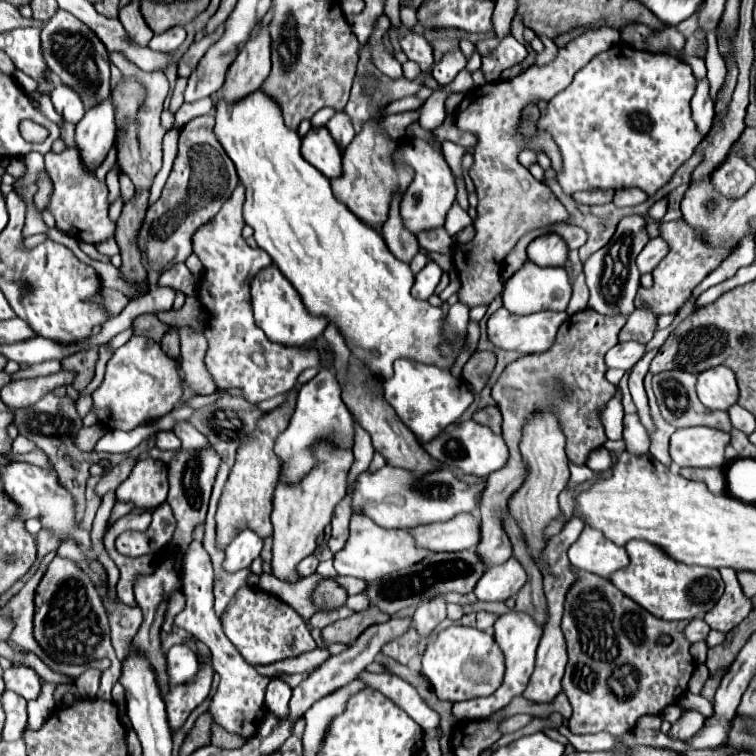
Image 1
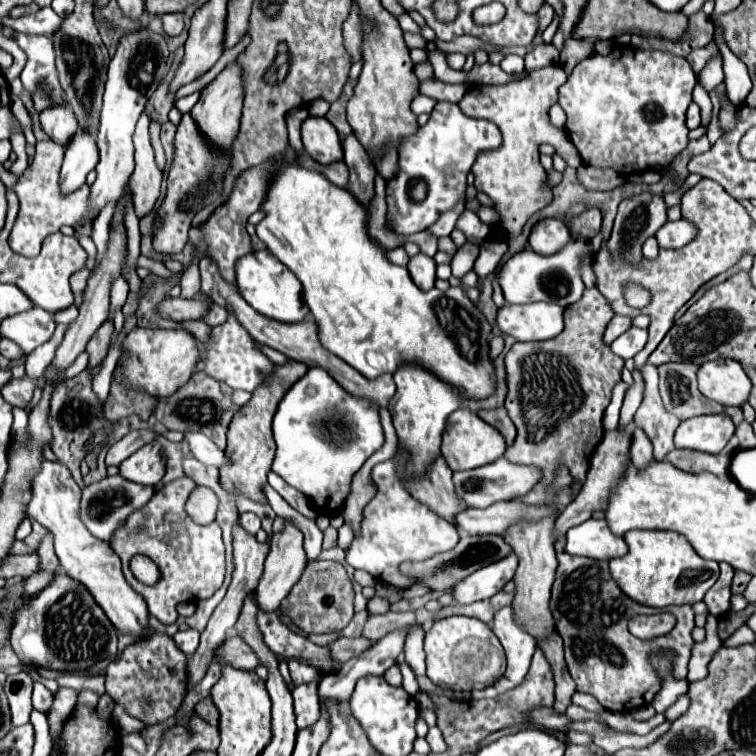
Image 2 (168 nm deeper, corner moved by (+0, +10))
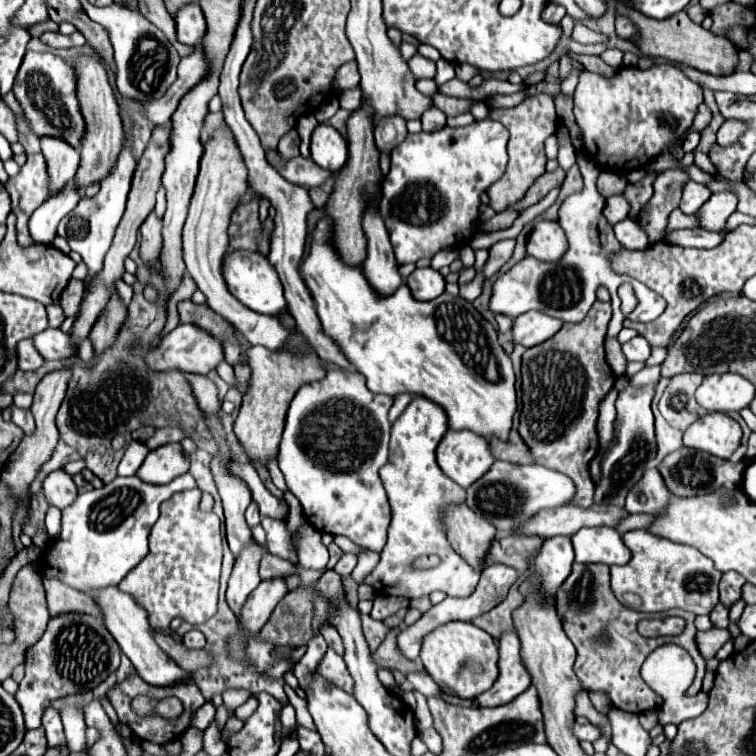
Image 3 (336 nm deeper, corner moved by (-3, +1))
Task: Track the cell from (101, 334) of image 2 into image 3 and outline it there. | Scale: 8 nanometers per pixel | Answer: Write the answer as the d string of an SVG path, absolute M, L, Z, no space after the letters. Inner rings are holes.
M114 291L88 335L92 339L96 353L102 353L106 347L110 347L110 343L114 343L124 319L126 319L126 305L122 303L120 295Z

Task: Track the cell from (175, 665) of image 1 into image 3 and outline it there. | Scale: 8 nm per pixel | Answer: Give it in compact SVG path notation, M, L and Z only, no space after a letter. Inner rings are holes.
M198 629L188 631L182 639L184 639L184 645L186 645L188 649L202 649L202 647L206 645L206 639L204 639L204 635L202 635Z

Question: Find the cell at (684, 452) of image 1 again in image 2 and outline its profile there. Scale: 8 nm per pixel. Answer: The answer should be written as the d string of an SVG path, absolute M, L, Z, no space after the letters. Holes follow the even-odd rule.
M727 414L695 416L679 424L675 430L675 446L719 454L735 432L735 424Z

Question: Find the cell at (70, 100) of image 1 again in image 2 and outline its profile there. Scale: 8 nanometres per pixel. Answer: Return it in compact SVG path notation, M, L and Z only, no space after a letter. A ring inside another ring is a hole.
M67 104L61 106L51 106L39 114L41 128L51 136L51 140L59 144L67 144L67 140L77 132L79 124L75 114Z

